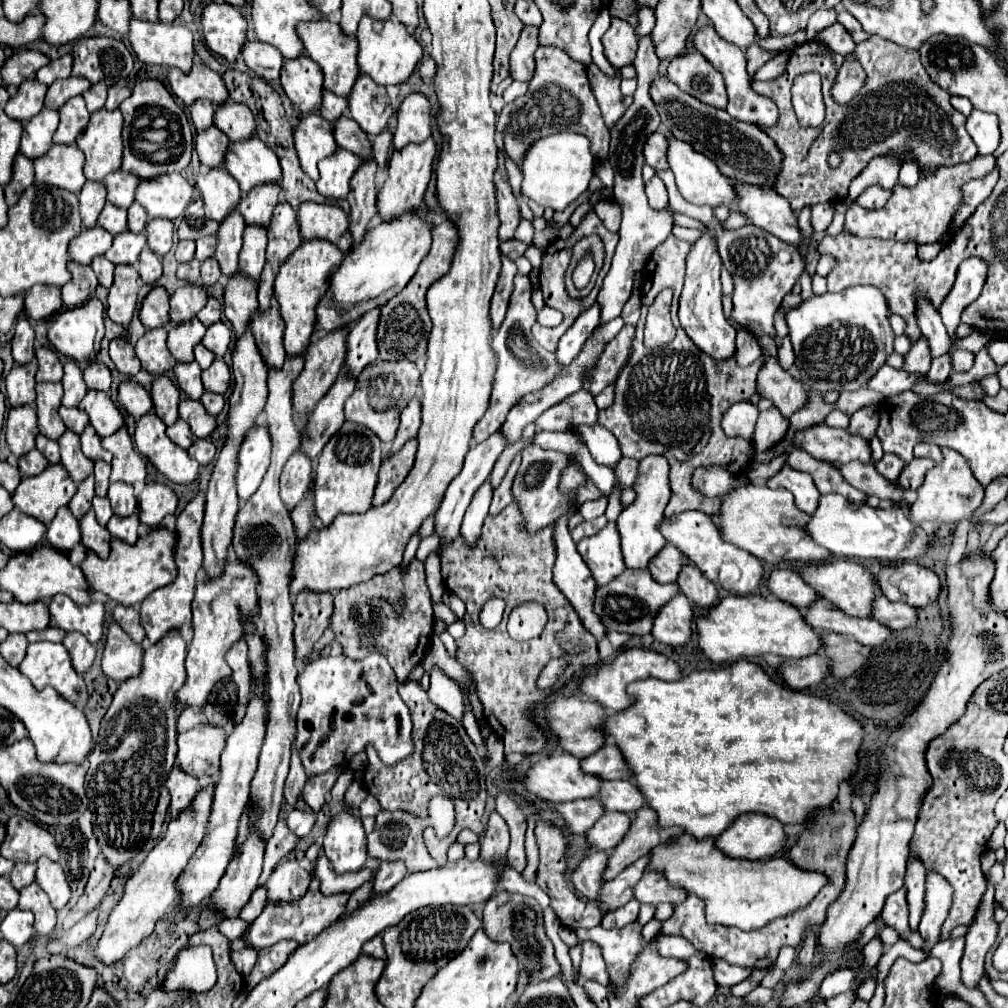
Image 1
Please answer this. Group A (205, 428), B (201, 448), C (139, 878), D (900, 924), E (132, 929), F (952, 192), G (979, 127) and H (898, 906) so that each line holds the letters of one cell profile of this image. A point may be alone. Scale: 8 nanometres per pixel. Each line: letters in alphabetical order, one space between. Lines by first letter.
A
B
C E
D H
F
G

